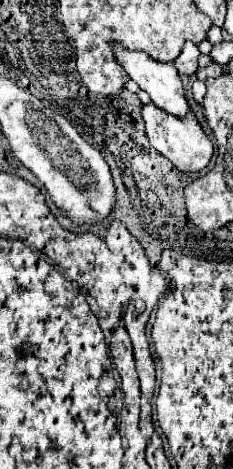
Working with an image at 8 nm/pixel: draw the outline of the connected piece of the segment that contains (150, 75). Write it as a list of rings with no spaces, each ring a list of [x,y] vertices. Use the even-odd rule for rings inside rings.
[[[114,45],[118,63],[126,73],[146,91],[156,107],[174,115],[186,117],[190,105],[186,101],[185,89],[179,72],[173,63],[158,63],[146,53],[124,51],[120,45]]]

